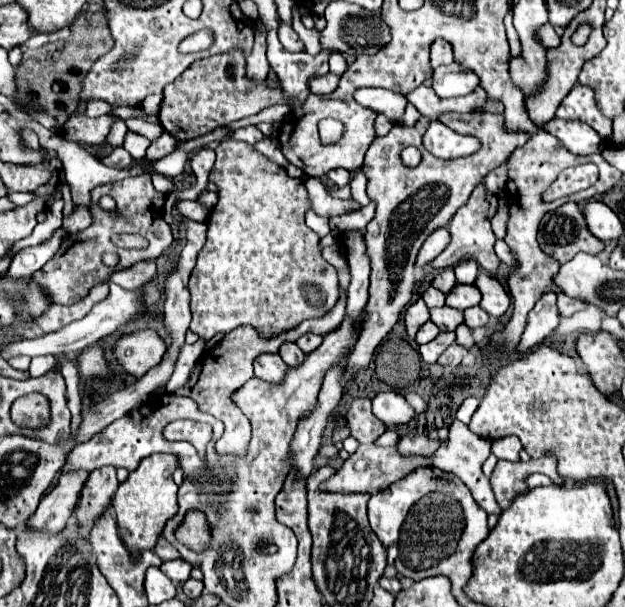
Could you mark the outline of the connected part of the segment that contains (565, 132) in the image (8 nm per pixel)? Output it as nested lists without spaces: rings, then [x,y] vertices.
[[[552,119],[544,127],[548,133],[558,137],[568,151],[574,155],[591,155],[602,153],[606,144],[592,127],[582,121],[566,121],[566,119]]]

